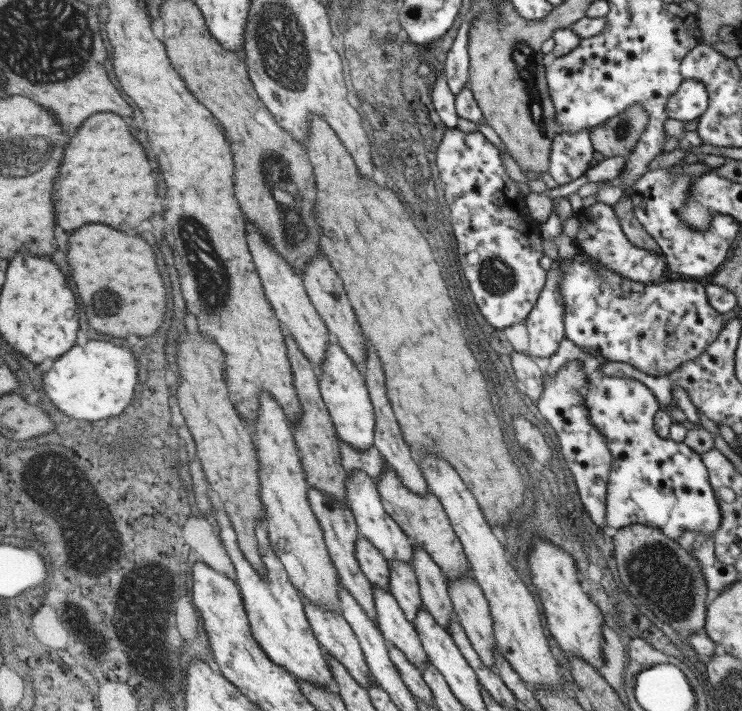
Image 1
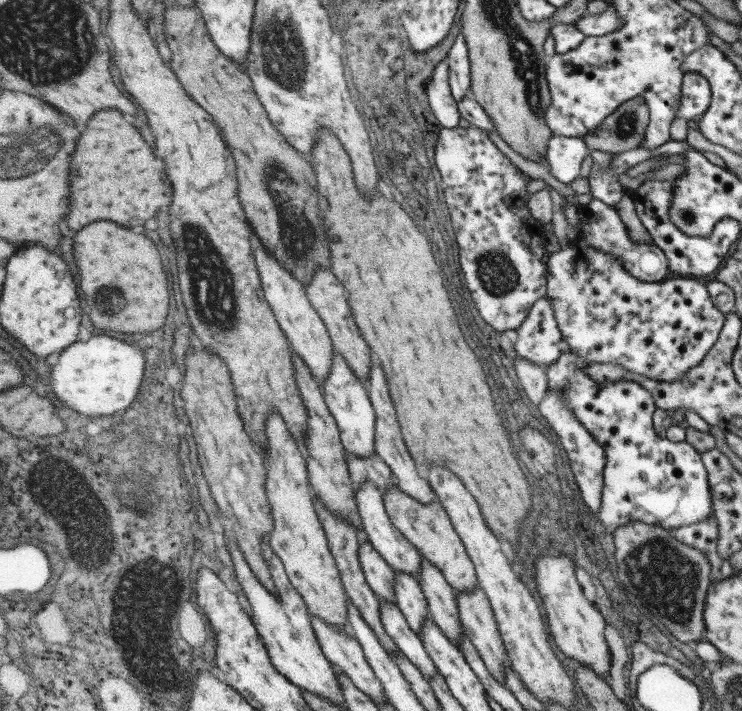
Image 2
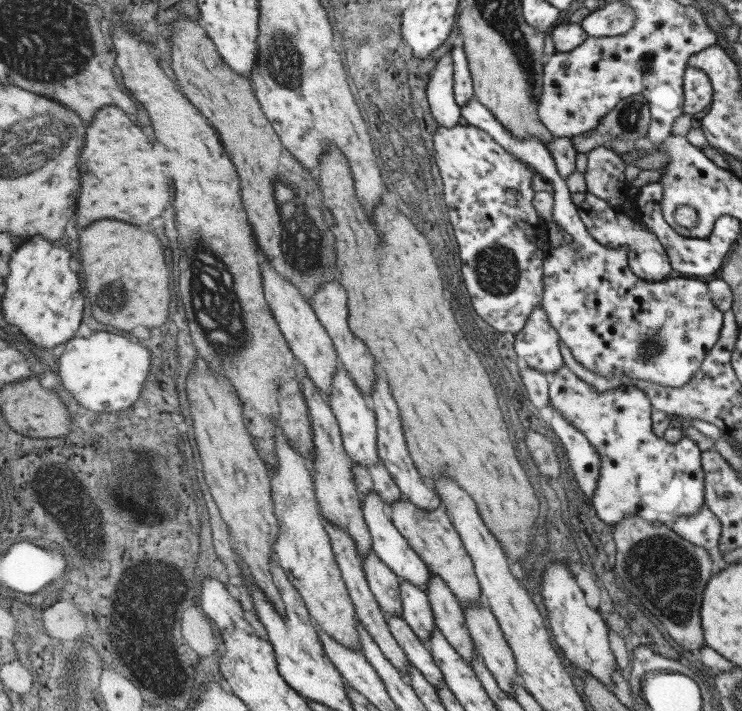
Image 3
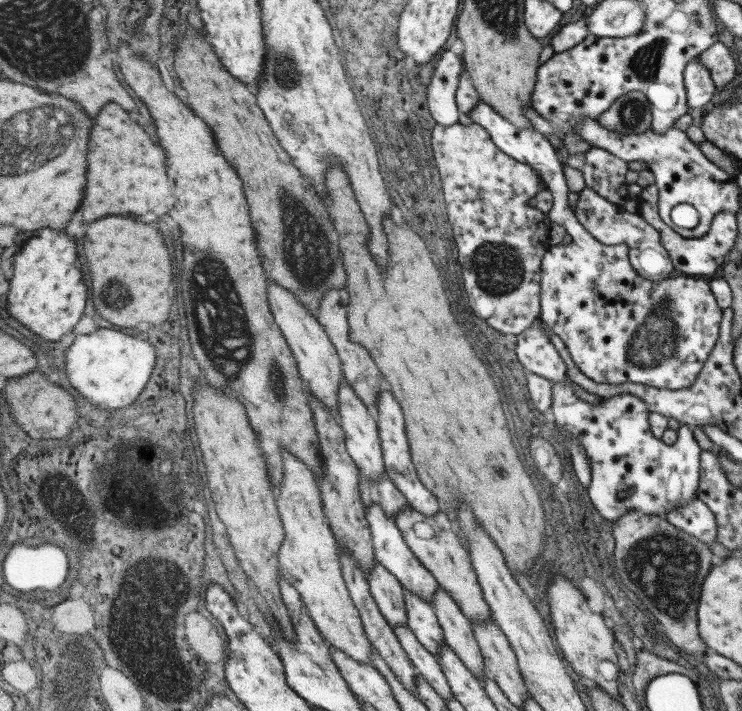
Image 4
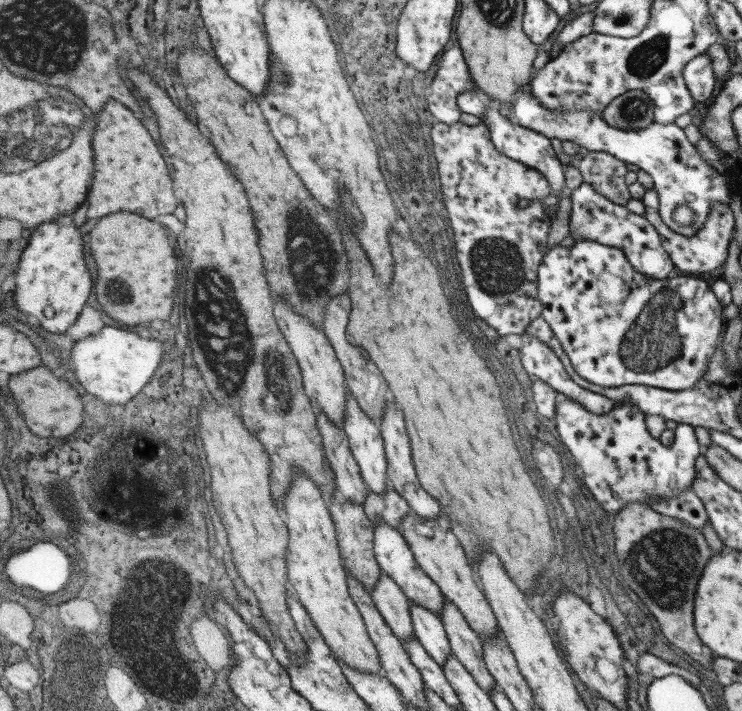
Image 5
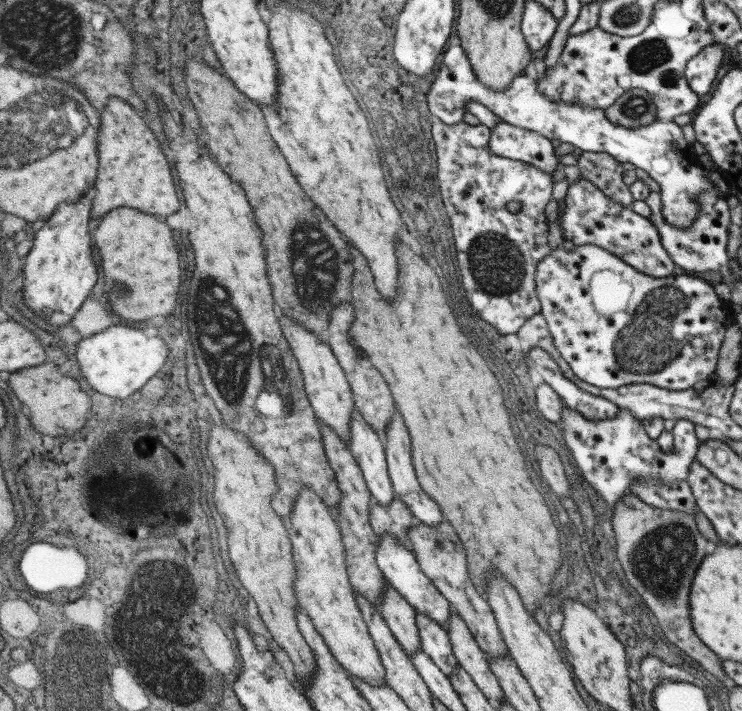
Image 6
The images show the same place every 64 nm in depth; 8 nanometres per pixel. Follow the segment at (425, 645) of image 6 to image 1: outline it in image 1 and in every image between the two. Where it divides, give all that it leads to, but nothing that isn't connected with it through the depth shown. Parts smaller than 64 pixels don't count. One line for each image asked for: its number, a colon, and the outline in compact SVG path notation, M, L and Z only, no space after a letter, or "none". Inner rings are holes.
1: M399 560L391 562L391 596L401 606L405 618L413 624L415 614L419 612L419 608L423 608L423 602L413 568Z
2: M395 572L393 590L395 590L395 606L399 606L409 628L421 636L421 624L429 620L429 610L425 596L419 588L419 580L415 580L409 574Z
3: M407 580L399 582L399 600L401 600L401 618L409 624L413 634L427 644L431 638L431 632L435 628L433 612L427 600L427 594Z
4: M403 590L403 598L405 598L405 614L407 614L405 626L415 634L421 646L431 654L435 654L437 658L439 648L445 644L445 638L433 606L409 590Z
5: M411 604L409 614L411 614L411 626L413 626L415 638L425 648L425 652L443 668L447 656L451 656L451 648L449 648L447 634L443 630L443 622L439 620L437 614L433 614L431 610L419 604Z

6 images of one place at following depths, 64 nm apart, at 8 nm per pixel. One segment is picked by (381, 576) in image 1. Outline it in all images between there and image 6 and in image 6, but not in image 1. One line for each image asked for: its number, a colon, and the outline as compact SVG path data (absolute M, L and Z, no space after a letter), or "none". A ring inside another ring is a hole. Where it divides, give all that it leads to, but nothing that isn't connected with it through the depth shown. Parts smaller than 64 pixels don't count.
2: M367 540L361 542L361 552L359 554L361 554L363 572L365 572L365 578L367 578L369 586L379 594L381 602L393 602L395 604L395 590L393 590L395 572L391 568L391 564Z
3: M375 548L363 556L367 582L377 596L381 608L387 616L401 616L401 600L399 600L399 578L391 572L391 568L379 558Z
4: M377 562L373 566L371 576L369 576L369 586L371 586L371 592L373 592L381 612L389 620L389 624L393 628L395 626L405 626L407 624L407 614L405 614L403 588L395 580L395 576L381 562Z
5: M381 572L381 580L375 588L371 588L375 604L379 606L381 614L385 616L387 624L391 626L393 634L403 642L415 638L413 626L411 626L411 614L409 614L409 598L401 592L401 588L391 580L389 574Z
6: M383 588L385 596L383 596L383 604L381 604L381 614L385 616L387 624L391 626L391 634L397 638L397 642L401 644L401 648L413 656L419 652L421 642L419 642L419 632L415 626L415 608L395 590L391 588Z

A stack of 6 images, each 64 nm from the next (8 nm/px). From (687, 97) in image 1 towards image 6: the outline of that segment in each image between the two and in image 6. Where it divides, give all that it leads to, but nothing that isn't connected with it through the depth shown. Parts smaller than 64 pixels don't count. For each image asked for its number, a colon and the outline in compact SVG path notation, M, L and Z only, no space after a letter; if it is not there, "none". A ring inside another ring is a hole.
2: M685 72L681 82L681 96L675 116L691 120L693 116L703 116L711 104L711 90L707 80L697 72Z
3: M687 66L683 74L683 114L703 114L713 100L713 88L703 70Z
4: M691 60L685 66L683 88L687 94L687 106L689 108L701 108L703 104L711 102L711 98L715 94L715 86L713 86L709 70L703 64L699 64L697 60Z
5: M707 52L695 56L691 62L687 62L687 66L683 68L683 80L685 80L685 88L691 96L691 100L695 104L699 102L707 102L713 94L713 86L715 86L715 74L711 68L711 58L707 56Z
6: M713 42L711 46L705 46L695 58L691 58L687 62L687 66L685 66L685 80L687 80L689 90L697 98L705 96L711 90L711 84L717 78L719 66L723 62L723 52L725 52L723 46Z

